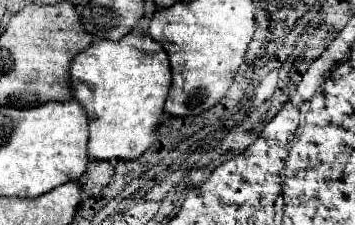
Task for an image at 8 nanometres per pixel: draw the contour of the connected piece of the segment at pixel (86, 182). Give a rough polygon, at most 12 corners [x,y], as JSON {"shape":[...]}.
{"shape":[[91,160],[77,184],[97,196],[109,184],[113,166]]}

